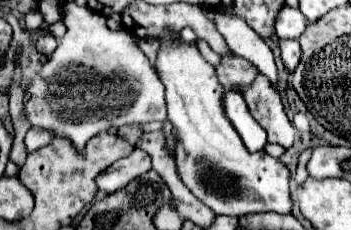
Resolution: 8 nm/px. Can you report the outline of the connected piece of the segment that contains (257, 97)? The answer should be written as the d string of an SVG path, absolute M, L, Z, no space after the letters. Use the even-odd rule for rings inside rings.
M257 74L255 82L251 82L245 88L233 88L235 92L241 92L241 96L245 98L251 116L267 130L269 142L277 142L285 148L293 146L293 138L295 138L295 126L289 122L283 104L281 104L281 96L275 90L275 86L271 84L271 80L265 74Z

